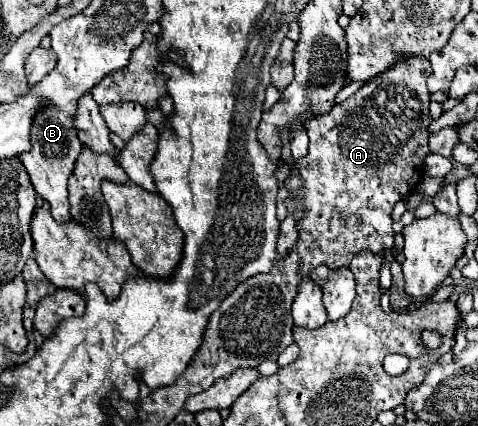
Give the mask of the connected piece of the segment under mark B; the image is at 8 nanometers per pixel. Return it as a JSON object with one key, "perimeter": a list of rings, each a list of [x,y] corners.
{"perimeter":[[[46,107],[46,111],[40,111],[36,119],[32,119],[32,147],[30,151],[22,153],[20,159],[24,167],[30,173],[30,181],[44,201],[50,203],[52,215],[56,221],[68,221],[70,219],[70,205],[68,205],[68,191],[66,181],[74,169],[76,157],[82,151],[82,143],[78,139],[78,131],[74,127],[74,117],[56,107]]]}

